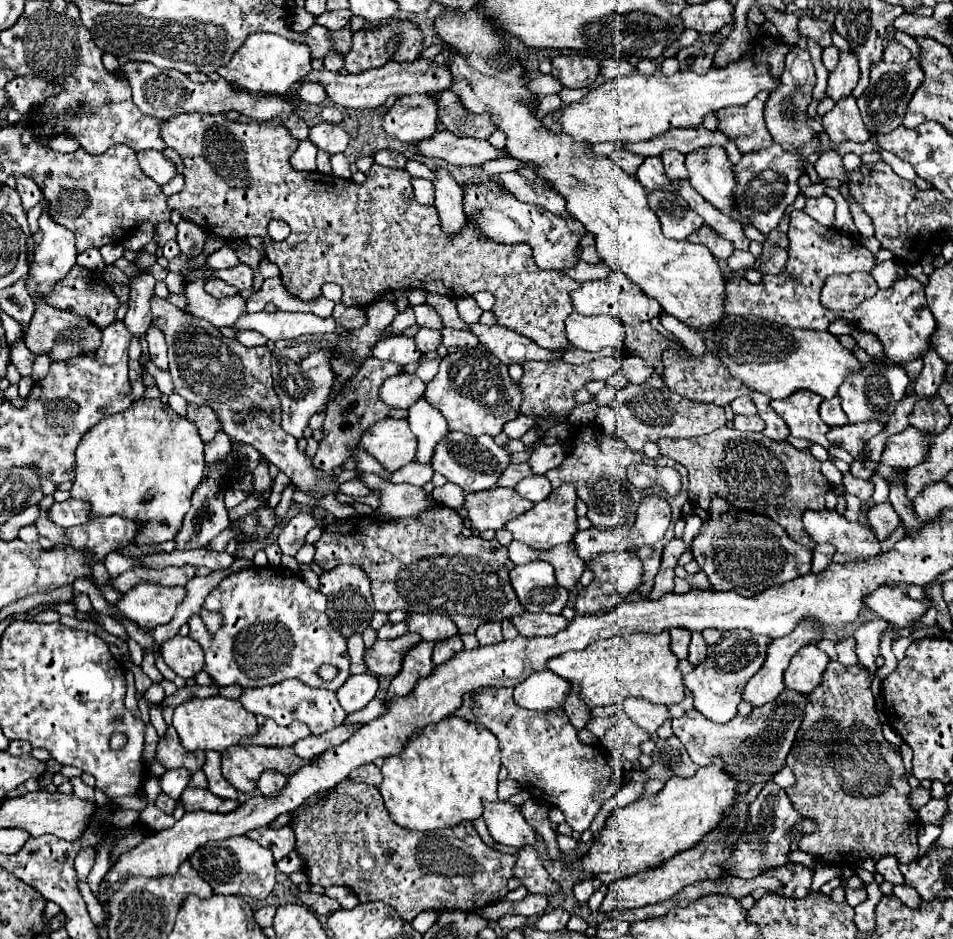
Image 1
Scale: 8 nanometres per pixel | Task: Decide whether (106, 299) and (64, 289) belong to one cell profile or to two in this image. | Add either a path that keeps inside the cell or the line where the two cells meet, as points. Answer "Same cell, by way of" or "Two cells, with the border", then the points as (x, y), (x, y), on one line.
Same cell, by way of (78, 293)

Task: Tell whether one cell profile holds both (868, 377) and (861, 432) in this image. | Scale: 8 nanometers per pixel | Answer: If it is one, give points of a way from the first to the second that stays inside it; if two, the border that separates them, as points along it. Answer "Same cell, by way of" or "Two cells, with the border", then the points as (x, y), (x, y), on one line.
Two cells, with the border (848, 423), (857, 423), (872, 419), (882, 420), (884, 423), (886, 423)

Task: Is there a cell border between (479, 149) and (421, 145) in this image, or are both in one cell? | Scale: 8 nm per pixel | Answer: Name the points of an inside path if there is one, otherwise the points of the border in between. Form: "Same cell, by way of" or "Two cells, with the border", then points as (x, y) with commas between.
Same cell, by way of (454, 144)

